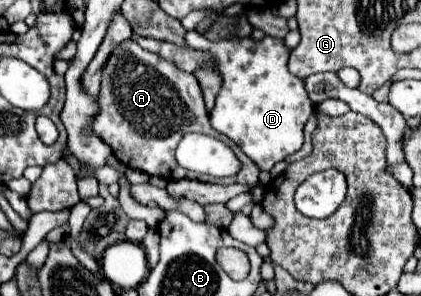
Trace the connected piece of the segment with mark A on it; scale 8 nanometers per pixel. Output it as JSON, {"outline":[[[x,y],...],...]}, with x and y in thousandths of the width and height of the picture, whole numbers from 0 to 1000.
{"outline":[[[318,128],[290,142],[252,209],[247,243],[242,243],[238,358],[242,358],[242,378],[223,412],[223,446],[266,500],[271,527],[295,561],[347,581],[352,595],[385,588],[380,601],[418,601],[418,608],[447,601],[447,581],[432,574],[413,541],[413,507],[442,446],[494,453],[494,459],[508,459],[518,473],[546,486],[546,473],[532,453],[513,446],[499,426],[485,338],[475,338],[475,284],[470,284],[466,257],[428,236],[418,216],[409,216],[404,203],[390,203],[385,189],[375,189],[366,176],[337,169]]]}

